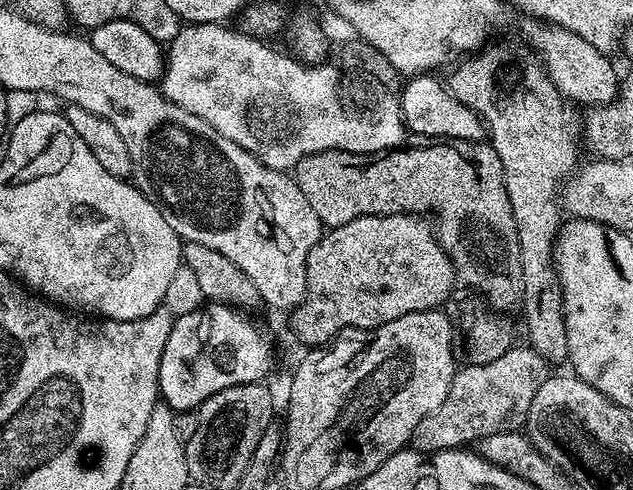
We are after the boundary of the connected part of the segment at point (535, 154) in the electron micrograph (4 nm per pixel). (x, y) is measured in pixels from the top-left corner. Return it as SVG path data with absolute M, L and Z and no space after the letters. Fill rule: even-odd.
M494 42L464 57L450 71L452 74L445 78L445 85L453 97L461 100L461 104L473 108L473 112L479 114L491 147L497 152L497 156L501 156L503 179L509 192L509 204L513 208L513 220L517 224L517 240L521 248L521 284L523 285L521 311L523 310L523 326L527 329L526 345L537 351L547 363L563 364L567 362L568 340L563 315L563 291L559 289L553 265L555 238L559 235L561 225L561 217L559 218L561 206L557 201L557 195L560 193L564 179L576 173L580 165L581 157L579 158L575 141L577 143L580 141L581 130L577 125L577 118L575 122L576 107L552 84L543 68L543 63L539 61L531 47L526 44L518 46L515 42Z

